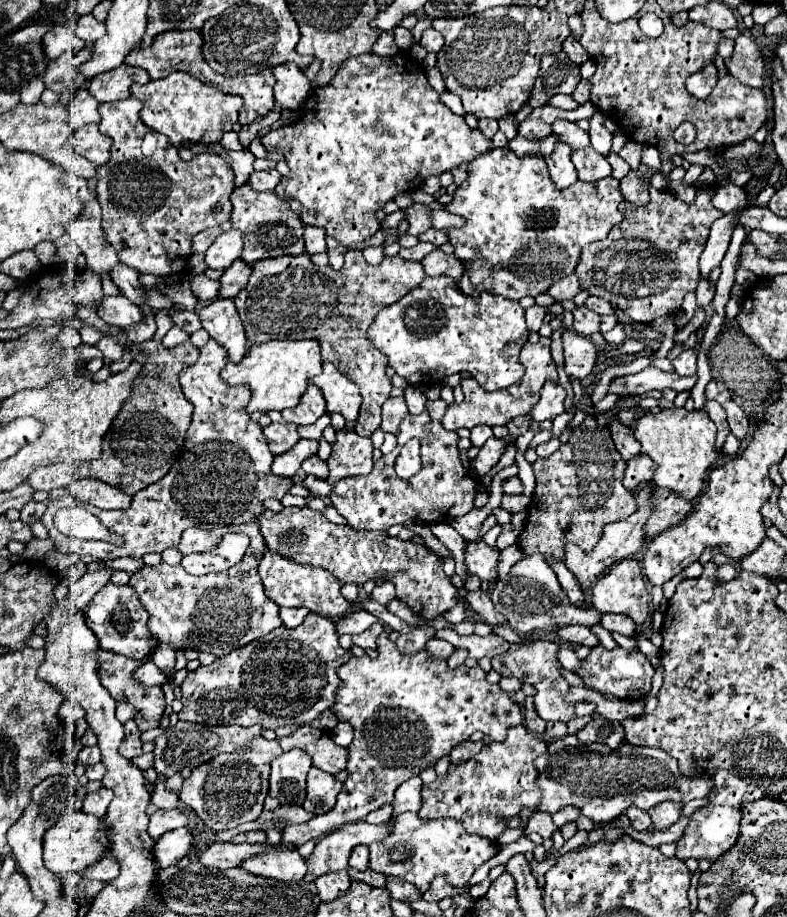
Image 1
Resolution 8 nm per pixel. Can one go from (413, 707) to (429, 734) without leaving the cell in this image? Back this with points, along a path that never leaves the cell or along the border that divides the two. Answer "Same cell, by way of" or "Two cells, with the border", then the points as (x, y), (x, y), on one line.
Same cell, by way of (431, 725)

